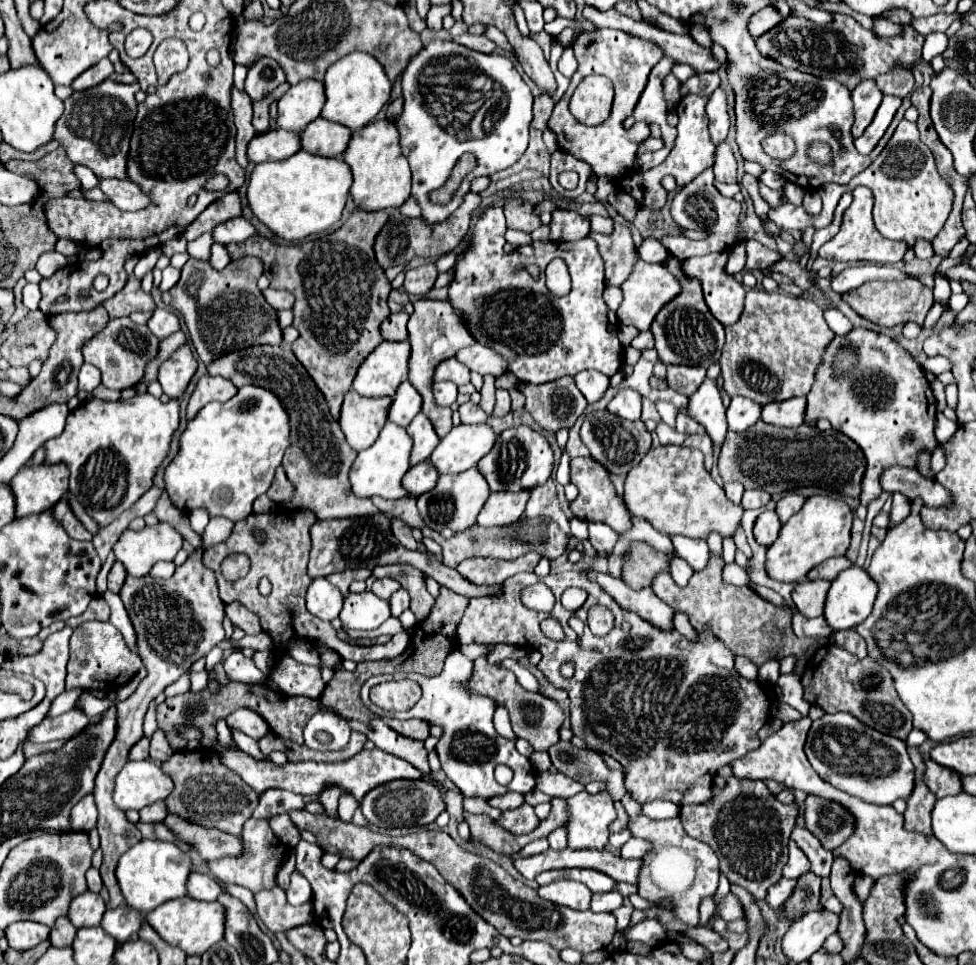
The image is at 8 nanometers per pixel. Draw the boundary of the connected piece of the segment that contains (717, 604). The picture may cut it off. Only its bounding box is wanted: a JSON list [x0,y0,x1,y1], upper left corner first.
[652,558,828,666]

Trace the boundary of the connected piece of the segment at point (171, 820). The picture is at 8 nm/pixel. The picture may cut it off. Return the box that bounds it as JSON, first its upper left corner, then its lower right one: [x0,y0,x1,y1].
[164,816,244,860]

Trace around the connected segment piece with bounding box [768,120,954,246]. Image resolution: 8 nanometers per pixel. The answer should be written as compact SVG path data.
M902 120L890 138L884 152L858 176L854 176L848 184L824 184L820 188L820 198L824 208L818 216L812 216L810 222L804 222L804 208L794 204L782 204L770 210L770 220L784 230L806 230L808 226L824 228L832 222L832 212L844 192L852 192L856 186L868 186L874 192L874 224L884 238L904 240L914 246L916 238L934 240L934 236L942 230L954 202L954 192L942 176L938 176L932 152L926 144L922 144L918 136L916 124Z

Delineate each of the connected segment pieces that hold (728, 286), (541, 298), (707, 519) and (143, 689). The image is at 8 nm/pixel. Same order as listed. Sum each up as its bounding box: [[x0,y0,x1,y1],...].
[[684,252,746,324],[450,206,622,385],[622,446,744,540],[94,550,224,908]]

